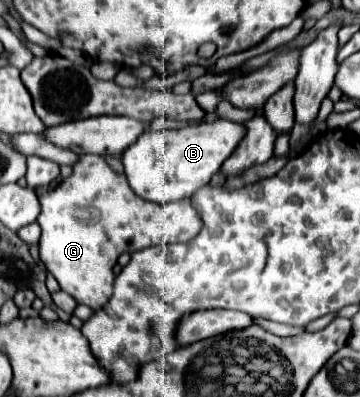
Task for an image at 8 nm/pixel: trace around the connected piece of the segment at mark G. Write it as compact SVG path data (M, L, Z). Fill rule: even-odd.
M82 154L74 166L74 174L42 194L40 204L40 258L58 280L60 288L78 304L86 304L92 310L100 310L112 296L112 268L122 252L132 254L156 244L188 242L202 228L200 214L196 226L198 210L192 206L190 198L166 206L142 200L132 192L126 176L112 172L106 160L96 154ZM90 208L98 212L98 220L94 220Z

